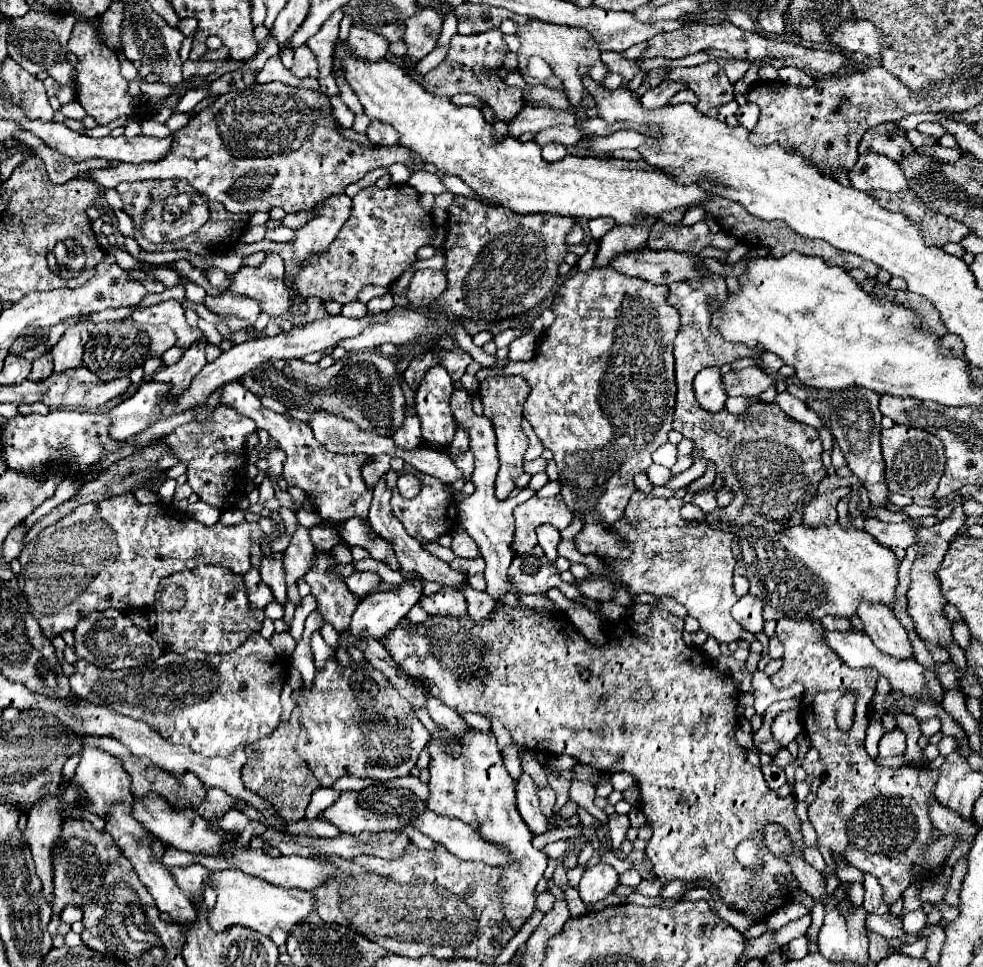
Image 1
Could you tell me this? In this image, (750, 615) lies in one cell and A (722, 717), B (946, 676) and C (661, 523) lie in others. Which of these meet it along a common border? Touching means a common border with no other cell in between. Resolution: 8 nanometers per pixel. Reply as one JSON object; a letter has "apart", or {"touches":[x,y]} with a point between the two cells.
{"A":"apart","B":"apart","C":{"touches":[734,618]}}

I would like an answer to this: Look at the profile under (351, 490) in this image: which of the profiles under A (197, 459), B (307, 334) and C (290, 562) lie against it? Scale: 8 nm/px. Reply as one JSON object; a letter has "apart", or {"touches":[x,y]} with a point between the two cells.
{"A":{"touches":[241,414]},"B":{"touches":[227,382]},"C":{"touches":[311,540]}}

